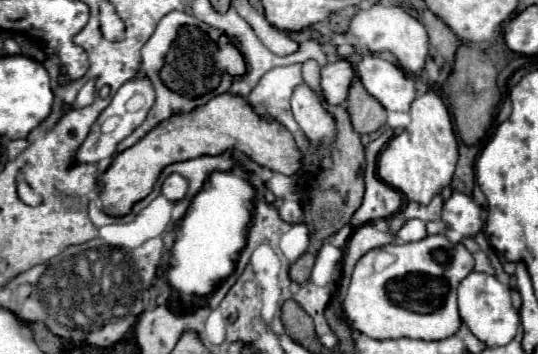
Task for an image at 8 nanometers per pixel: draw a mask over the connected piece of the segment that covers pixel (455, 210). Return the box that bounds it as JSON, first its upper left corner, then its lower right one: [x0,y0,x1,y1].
[442,190,482,236]

